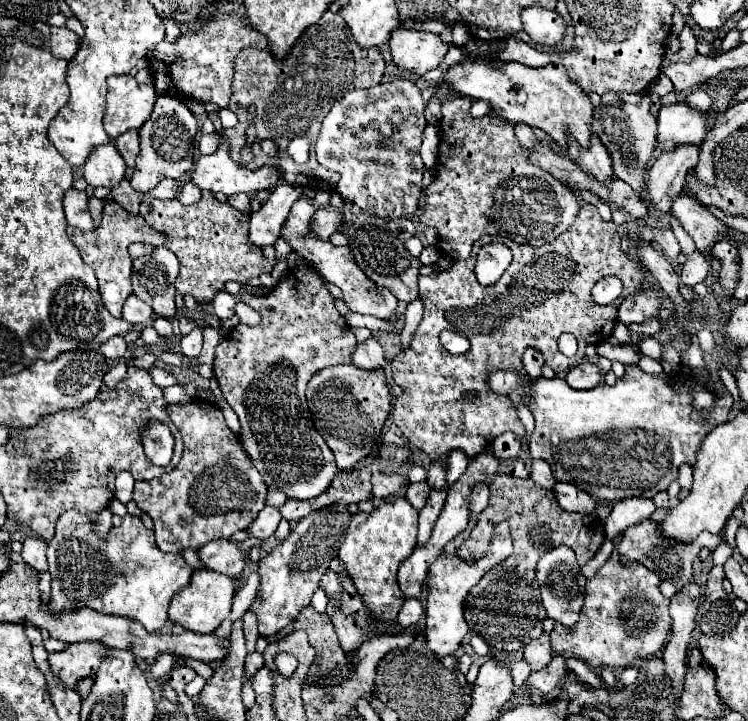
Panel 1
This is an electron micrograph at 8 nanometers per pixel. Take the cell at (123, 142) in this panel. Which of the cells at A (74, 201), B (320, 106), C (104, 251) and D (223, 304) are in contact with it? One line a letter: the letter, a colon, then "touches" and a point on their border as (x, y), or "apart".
A: apart
B: apart
C: apart
D: apart

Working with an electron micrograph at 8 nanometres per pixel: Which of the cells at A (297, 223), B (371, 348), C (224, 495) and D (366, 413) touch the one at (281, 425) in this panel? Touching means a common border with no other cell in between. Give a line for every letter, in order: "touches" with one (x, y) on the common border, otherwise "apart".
A: touches (317, 270)
B: touches (353, 353)
C: touches (251, 463)
D: touches (311, 413)

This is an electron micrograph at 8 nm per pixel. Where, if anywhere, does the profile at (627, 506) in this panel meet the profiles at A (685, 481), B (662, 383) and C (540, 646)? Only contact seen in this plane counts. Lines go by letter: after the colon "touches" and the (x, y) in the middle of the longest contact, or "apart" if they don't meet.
A: apart
B: touches (632, 497)
C: apart

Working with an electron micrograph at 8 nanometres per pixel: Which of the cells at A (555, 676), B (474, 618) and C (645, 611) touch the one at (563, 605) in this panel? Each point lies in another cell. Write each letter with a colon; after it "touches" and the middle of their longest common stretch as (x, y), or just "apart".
A: apart
B: touches (536, 566)
C: touches (579, 611)

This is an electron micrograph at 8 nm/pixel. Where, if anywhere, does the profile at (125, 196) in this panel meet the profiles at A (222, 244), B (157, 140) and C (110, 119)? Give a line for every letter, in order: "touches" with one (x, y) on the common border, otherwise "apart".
A: touches (140, 202)
B: touches (136, 189)
C: apart

